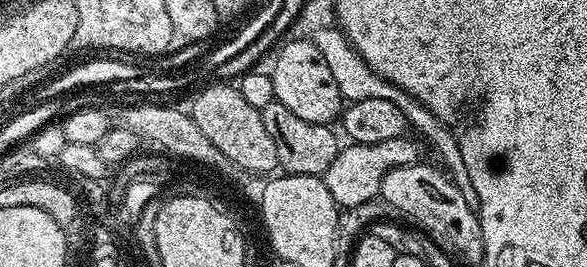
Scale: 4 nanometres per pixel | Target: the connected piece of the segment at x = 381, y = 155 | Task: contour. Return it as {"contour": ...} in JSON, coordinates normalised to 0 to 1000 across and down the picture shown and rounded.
{"contour":[[[680,517],[639,539],[591,536],[591,554],[557,622],[552,670],[578,783],[629,768],[651,712],[651,674],[671,629],[714,610],[710,521]]]}

